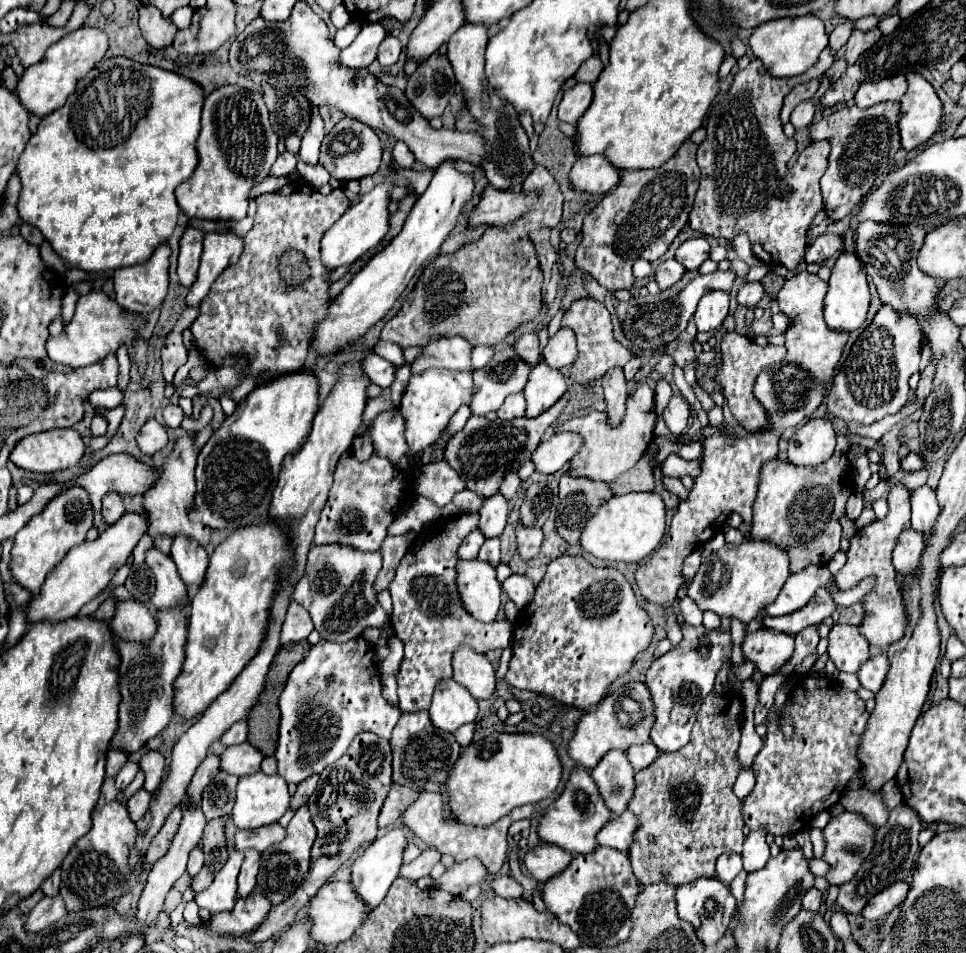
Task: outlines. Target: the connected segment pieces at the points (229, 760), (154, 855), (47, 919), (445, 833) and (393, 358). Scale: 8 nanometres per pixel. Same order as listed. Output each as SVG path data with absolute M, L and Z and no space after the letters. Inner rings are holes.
M242 742L236 746L228 746L222 752L220 768L236 776L246 776L258 772L262 760L264 760L262 752L258 752L250 742Z
M176 806L176 808L168 814L168 818L166 818L166 822L162 824L160 832L158 832L158 834L154 836L154 840L150 842L150 848L146 850L146 862L148 862L148 864L154 864L158 858L162 858L162 856L166 854L166 850L168 850L168 846L170 846L174 834L176 834L176 830L178 830L180 820L182 820L182 812L180 812L180 806Z
M60 894L58 896L44 896L34 910L28 914L28 920L24 924L26 932L40 932L42 928L58 922L66 914L66 906L62 904Z
M422 792L420 798L404 812L402 822L418 836L422 838L428 846L436 848L440 854L450 854L456 862L464 862L468 858L478 858L486 864L488 872L492 874L500 874L506 860L508 860L508 828L512 822L522 820L522 818L530 818L536 812L536 804L528 804L528 806L520 806L514 808L510 814L506 814L500 822L496 822L494 826L488 828L474 828L474 826L464 826L458 824L458 820L454 820L454 816L444 818L442 816L442 798L440 792Z
M378 342L378 346L374 348L378 356L390 360L394 366L404 366L406 360L404 360L404 350L398 348L398 344L392 344L392 342Z

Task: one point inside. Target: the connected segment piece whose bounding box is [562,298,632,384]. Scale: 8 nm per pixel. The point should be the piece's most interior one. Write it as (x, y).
(597, 350)

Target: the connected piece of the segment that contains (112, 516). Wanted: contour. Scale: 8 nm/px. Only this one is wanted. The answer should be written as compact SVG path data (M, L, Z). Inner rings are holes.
M108 492L102 498L102 518L106 520L106 524L114 524L122 514L124 514L122 496L116 494L116 492Z

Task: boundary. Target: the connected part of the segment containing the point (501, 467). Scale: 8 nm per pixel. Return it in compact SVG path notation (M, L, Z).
M564 394L552 408L542 412L536 418L516 418L512 422L506 420L486 420L484 416L470 416L466 426L452 436L452 440L446 446L446 462L464 478L466 486L482 496L492 496L500 490L500 484L504 480L502 472L518 470L526 460L530 460L530 452L538 448L542 442L544 432L556 422L556 418L562 414L564 406L568 404L570 394Z

